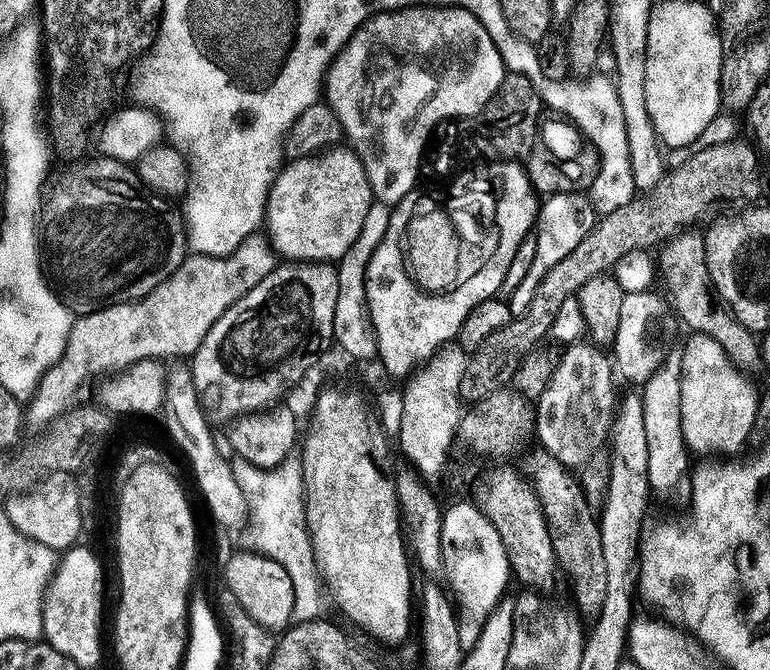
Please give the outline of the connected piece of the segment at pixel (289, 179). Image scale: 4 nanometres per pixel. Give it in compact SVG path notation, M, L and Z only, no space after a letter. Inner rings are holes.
M355 151L332 152L296 158L279 173L276 184L269 194L266 213L266 236L275 251L285 261L310 264L340 262L368 228L368 211L372 208L374 190L368 182L364 162Z

